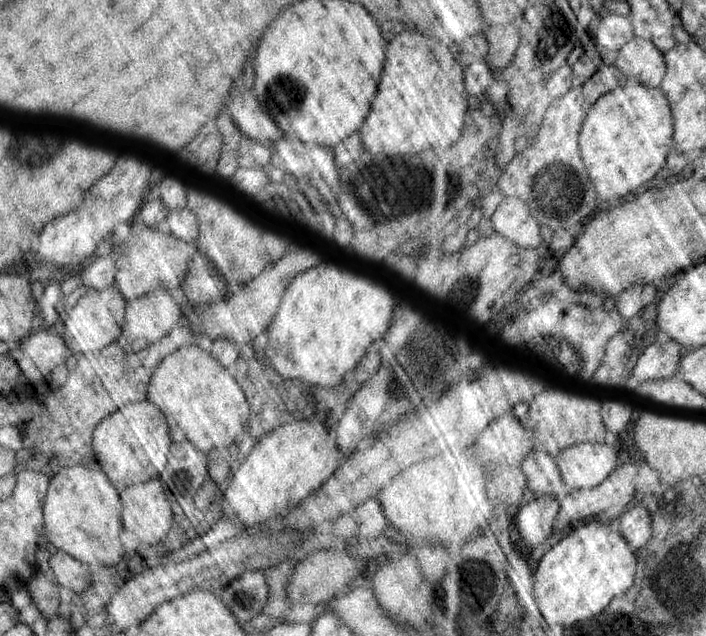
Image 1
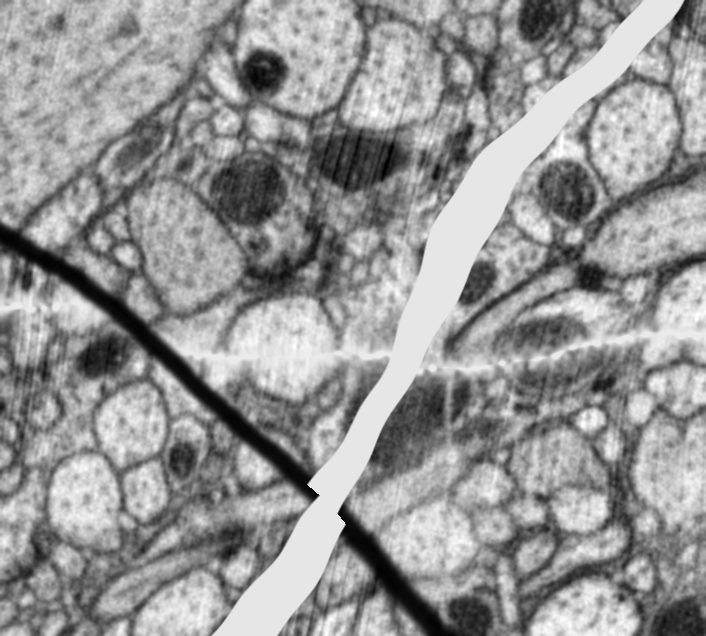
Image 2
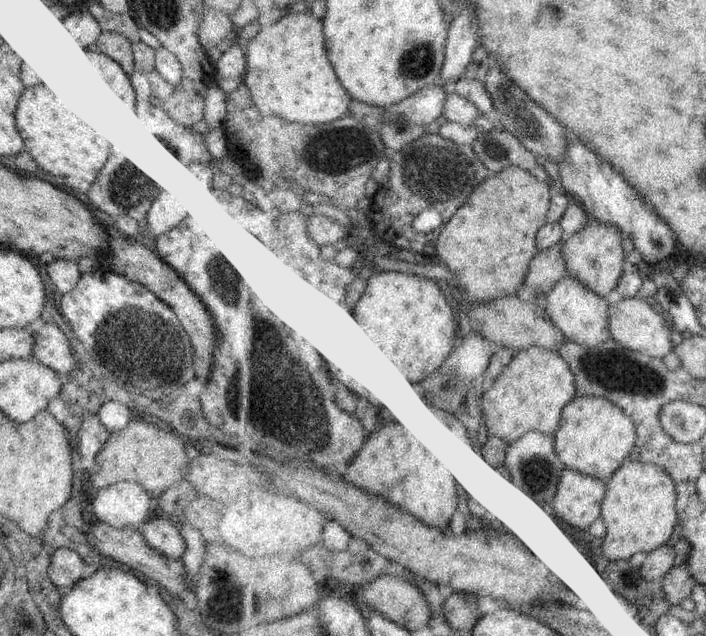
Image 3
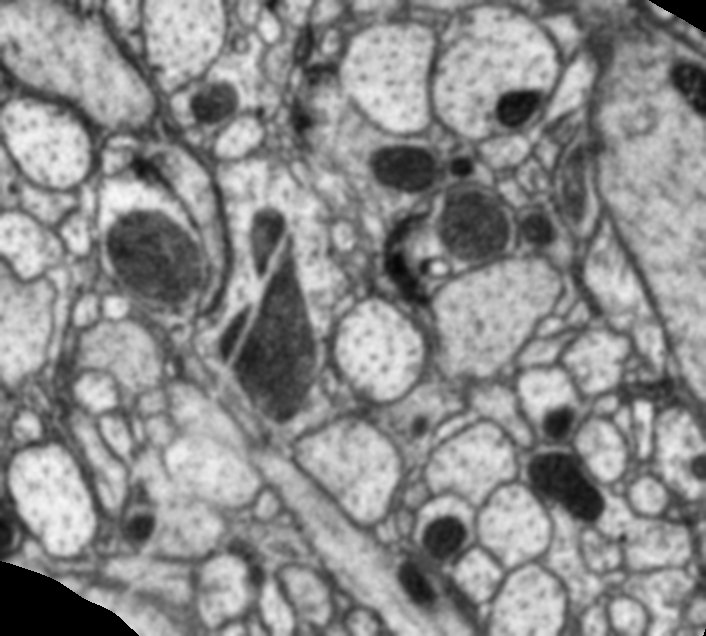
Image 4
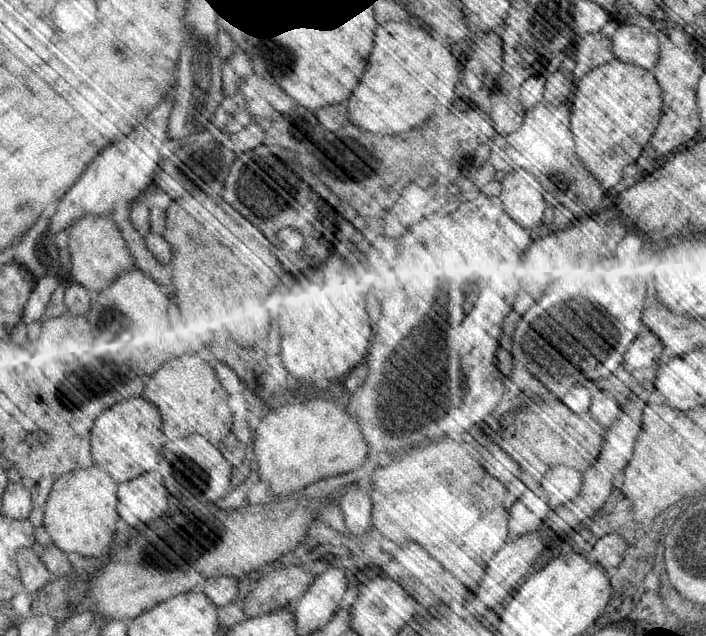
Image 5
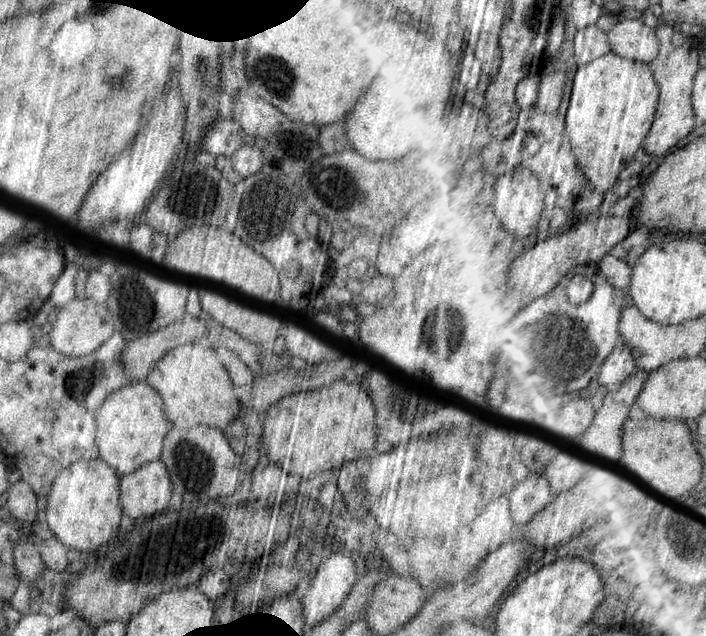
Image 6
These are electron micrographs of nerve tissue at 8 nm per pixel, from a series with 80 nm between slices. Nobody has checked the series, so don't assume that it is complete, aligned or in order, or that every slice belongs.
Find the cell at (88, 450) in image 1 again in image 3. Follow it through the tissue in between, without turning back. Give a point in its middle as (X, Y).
(638, 382)

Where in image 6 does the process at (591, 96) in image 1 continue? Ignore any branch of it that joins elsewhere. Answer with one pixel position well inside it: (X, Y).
(592, 44)

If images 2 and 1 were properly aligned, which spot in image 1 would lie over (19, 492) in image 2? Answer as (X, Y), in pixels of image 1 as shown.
(17, 500)

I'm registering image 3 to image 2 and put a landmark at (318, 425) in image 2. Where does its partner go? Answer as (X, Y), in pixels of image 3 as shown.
(353, 429)

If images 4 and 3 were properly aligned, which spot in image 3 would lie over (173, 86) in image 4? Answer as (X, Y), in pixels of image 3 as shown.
(86, 186)

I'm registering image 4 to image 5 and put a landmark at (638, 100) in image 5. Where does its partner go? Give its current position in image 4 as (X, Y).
(172, 1)

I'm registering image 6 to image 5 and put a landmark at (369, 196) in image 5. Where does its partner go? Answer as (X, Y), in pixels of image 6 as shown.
(369, 228)

